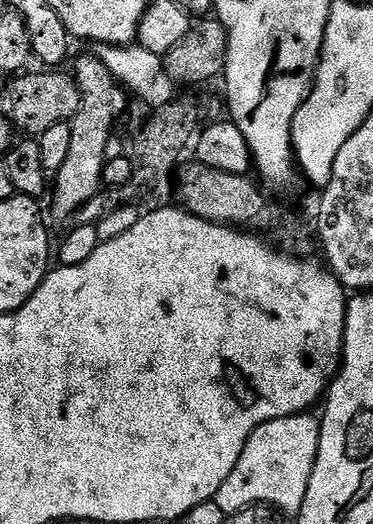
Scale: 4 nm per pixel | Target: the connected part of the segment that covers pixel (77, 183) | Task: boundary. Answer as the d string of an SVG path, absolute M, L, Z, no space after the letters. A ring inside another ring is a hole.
M95 53L84 54L77 60L74 79L80 90L80 103L71 113L70 152L59 173L54 176L50 190L53 216L67 220L104 186L104 163L110 154L108 141L112 138L112 124L123 110L126 97L124 87Z

